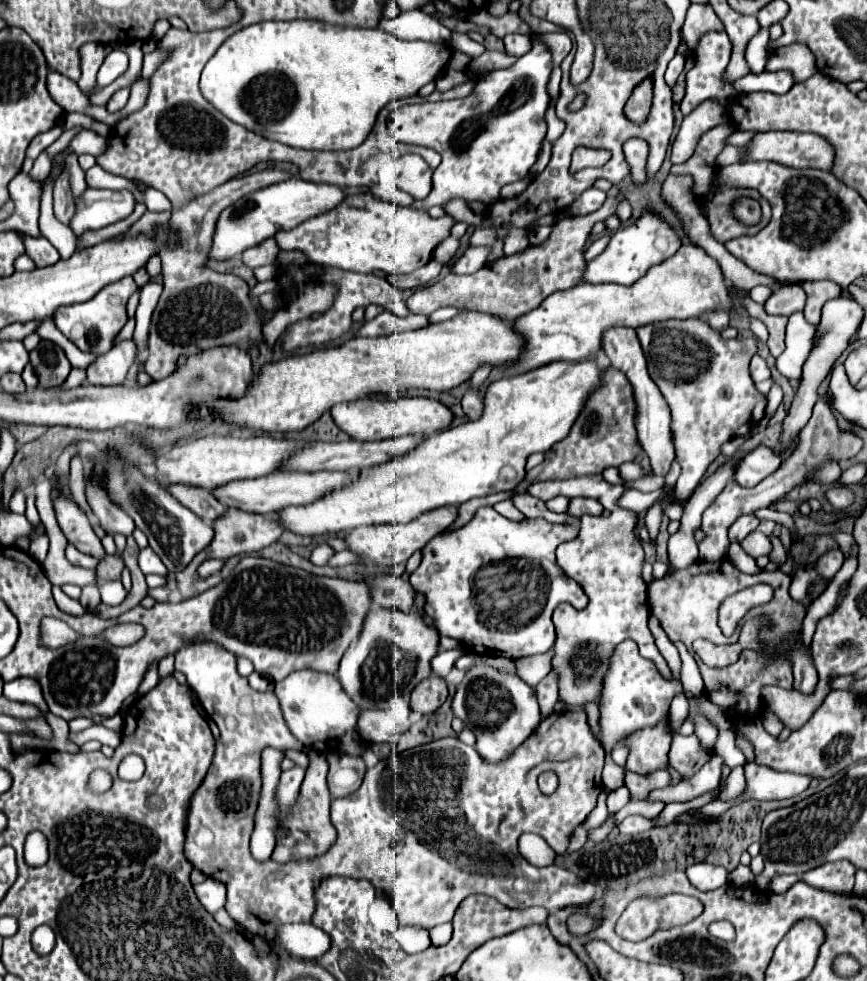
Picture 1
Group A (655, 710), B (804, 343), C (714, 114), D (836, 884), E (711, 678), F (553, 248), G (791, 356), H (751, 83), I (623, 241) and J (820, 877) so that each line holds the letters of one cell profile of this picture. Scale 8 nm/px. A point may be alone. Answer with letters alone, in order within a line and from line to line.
A
B G
C
D J
E
F
H
I

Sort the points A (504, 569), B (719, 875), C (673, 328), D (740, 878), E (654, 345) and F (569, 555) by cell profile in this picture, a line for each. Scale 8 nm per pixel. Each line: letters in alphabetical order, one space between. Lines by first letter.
A
B
C E
D
F

